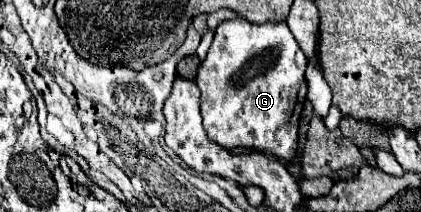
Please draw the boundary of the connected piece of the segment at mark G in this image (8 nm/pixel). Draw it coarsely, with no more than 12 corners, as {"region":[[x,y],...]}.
{"region":[[223,21],[195,79],[209,139],[291,161],[307,57]]}

